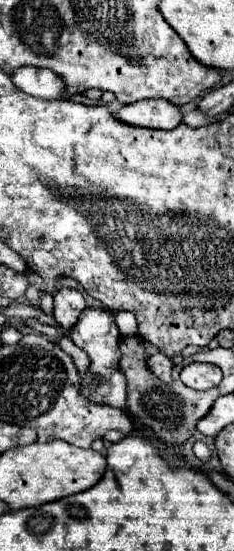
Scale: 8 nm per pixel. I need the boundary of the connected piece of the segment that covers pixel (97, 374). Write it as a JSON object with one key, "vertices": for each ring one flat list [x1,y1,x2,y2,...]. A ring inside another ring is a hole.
{"vertices":[[87,307,81,315,79,321,75,323,75,327,71,329,69,337,73,339,73,343,81,349,87,351,89,359,91,359,91,367,87,371,87,375,81,379,81,395,87,397,93,403,105,403,117,409,125,411,125,377,119,371,119,359,121,359,121,351,119,351,119,329,115,325,115,317,113,313,107,309,95,309,95,307]]}

